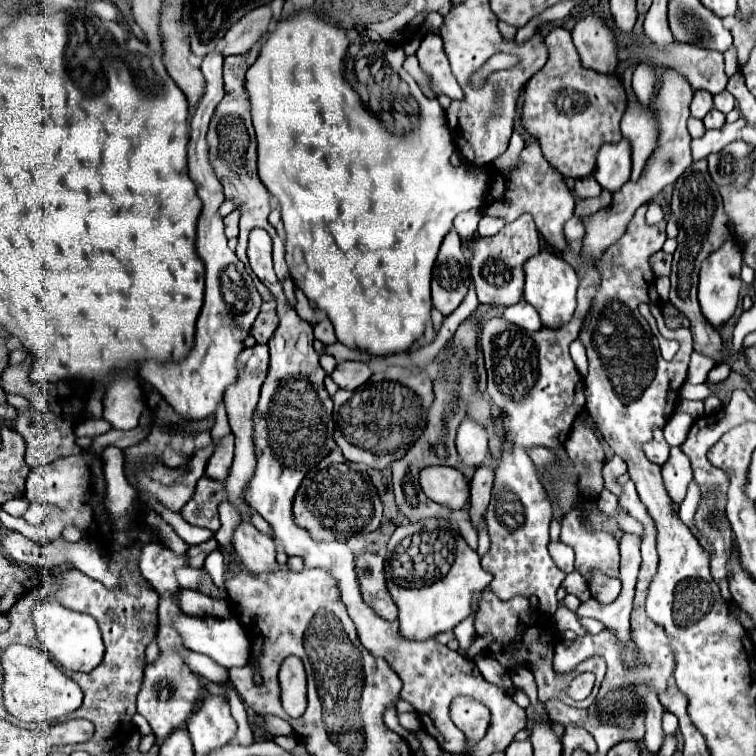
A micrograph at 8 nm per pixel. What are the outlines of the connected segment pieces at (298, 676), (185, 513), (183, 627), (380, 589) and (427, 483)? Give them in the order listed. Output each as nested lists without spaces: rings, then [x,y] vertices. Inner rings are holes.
[[[289,656],[281,664],[279,670],[279,682],[283,692],[283,708],[289,716],[297,718],[307,708],[307,680],[305,680],[305,668],[301,658]]]
[[[203,476],[197,482],[197,490],[193,494],[193,498],[187,502],[187,506],[181,510],[181,516],[195,526],[207,528],[211,532],[219,530],[219,514],[217,514],[217,506],[223,500],[223,484],[217,480],[211,480],[207,476]]]
[[[179,616],[179,618],[175,618],[175,628],[181,632],[187,648],[191,648],[193,652],[199,652],[199,654],[205,654],[205,656],[213,658],[217,664],[221,664],[225,668],[245,666],[249,662],[251,656],[251,638],[247,634],[247,630],[245,630],[243,624],[237,622],[235,616],[231,616],[231,618]]]
[[[363,552],[355,558],[355,572],[365,604],[385,620],[397,620],[397,606],[385,586],[383,558],[373,552]]]
[[[427,466],[419,472],[419,486],[427,498],[461,510],[469,500],[469,484],[465,476],[451,466]]]

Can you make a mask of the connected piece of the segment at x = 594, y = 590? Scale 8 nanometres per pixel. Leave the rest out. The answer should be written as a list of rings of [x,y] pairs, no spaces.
[[[599,570],[591,572],[591,580],[588,583],[592,597],[602,604],[610,604],[619,596],[621,592],[621,580],[617,578],[607,578]]]

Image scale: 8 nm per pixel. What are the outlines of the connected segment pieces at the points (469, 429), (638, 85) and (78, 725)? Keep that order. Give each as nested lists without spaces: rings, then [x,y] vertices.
[[[465,418],[457,430],[457,452],[463,464],[477,468],[489,454],[487,430],[479,422]]]
[[[647,62],[639,64],[637,70],[633,72],[633,90],[635,90],[637,98],[643,104],[647,104],[653,98],[653,94],[655,94],[655,80],[657,80],[655,68],[651,64],[647,64]]]
[[[67,720],[61,722],[61,740],[55,740],[57,744],[81,744],[87,742],[95,732],[95,726],[89,720]]]

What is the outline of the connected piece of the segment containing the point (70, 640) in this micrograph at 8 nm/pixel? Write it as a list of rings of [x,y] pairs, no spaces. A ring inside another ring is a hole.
[[[41,602],[35,606],[33,612],[37,634],[47,646],[49,654],[67,670],[75,672],[91,672],[104,656],[104,643],[101,630],[97,626],[97,620],[91,618],[89,614],[79,614],[73,610],[63,608],[57,602]]]

